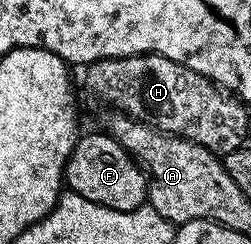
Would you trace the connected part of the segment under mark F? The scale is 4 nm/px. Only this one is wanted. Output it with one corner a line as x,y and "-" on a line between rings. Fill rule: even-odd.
100,132
100,134
84,133
79,141
75,143
73,152
67,161
65,186
70,193
80,194
86,200
91,200
95,204
105,205
121,212
129,212
130,210
137,209
138,206
142,206
147,202
147,175
127,155
125,148
121,148
119,141
106,132

